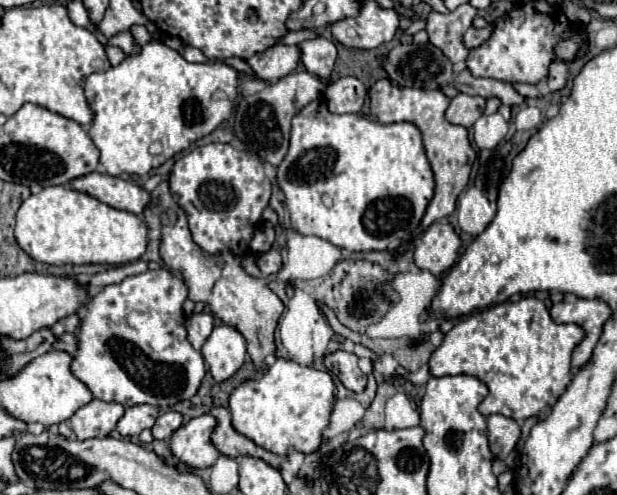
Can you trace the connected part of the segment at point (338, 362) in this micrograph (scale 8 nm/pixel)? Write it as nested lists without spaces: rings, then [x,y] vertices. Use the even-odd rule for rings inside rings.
[[[337,350],[329,356],[325,356],[323,366],[325,366],[325,370],[333,372],[345,388],[349,388],[353,392],[363,392],[367,386],[367,376],[359,370],[357,360],[359,358],[355,354],[349,354],[345,350]]]

